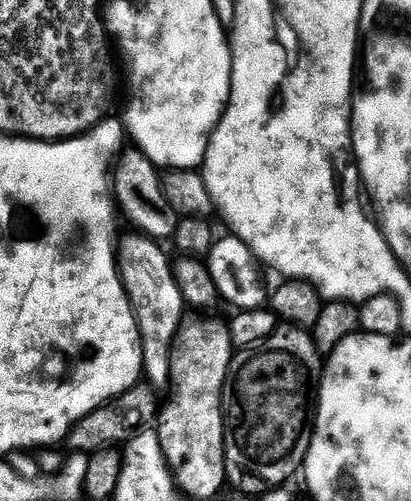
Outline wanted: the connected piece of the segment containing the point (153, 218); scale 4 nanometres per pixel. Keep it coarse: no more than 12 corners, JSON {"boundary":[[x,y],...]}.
{"boundary":[[137,147],[114,161],[113,200],[142,235],[174,237],[160,169]]}

